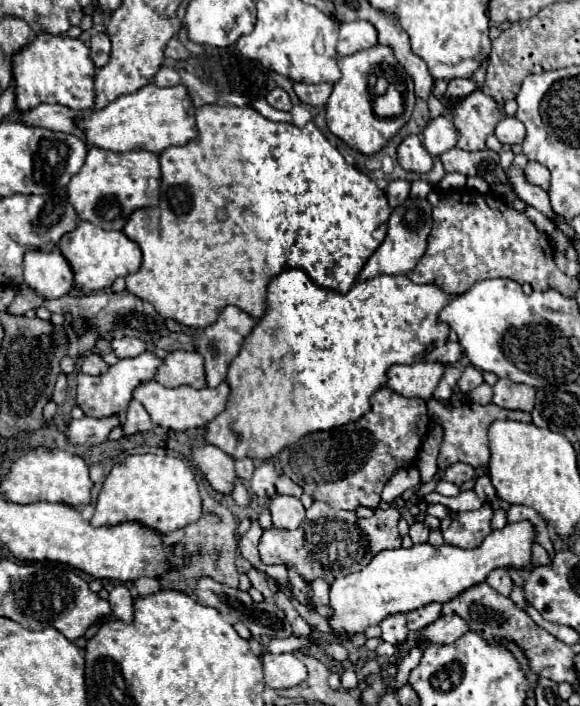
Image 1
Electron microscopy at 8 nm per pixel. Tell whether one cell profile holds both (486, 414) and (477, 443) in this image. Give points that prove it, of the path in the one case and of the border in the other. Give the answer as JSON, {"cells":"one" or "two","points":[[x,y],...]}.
{"cells":"one","points":[[479,429]]}

